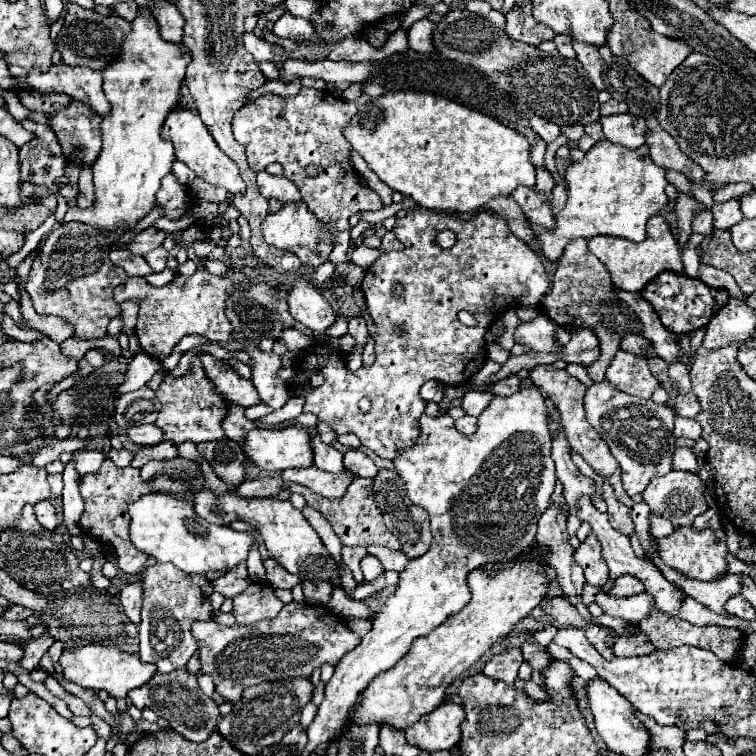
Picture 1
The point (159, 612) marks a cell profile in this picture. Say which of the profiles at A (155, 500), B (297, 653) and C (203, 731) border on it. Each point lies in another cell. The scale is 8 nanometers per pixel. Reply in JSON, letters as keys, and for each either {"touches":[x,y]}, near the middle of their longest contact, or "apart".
{"A":{"touches":[180,569]},"B":{"touches":[191,632]},"C":{"touches":[171,672]}}

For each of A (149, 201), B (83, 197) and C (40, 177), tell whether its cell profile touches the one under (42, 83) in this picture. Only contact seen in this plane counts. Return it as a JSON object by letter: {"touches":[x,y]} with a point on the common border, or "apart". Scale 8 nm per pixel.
{"A":{"touches":[105,97]},"B":"apart","C":"apart"}

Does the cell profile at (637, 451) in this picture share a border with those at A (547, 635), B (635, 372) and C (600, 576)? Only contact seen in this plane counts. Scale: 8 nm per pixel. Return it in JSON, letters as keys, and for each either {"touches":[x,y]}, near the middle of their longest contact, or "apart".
{"A":"apart","B":{"touches":[625,392]},"C":"apart"}

